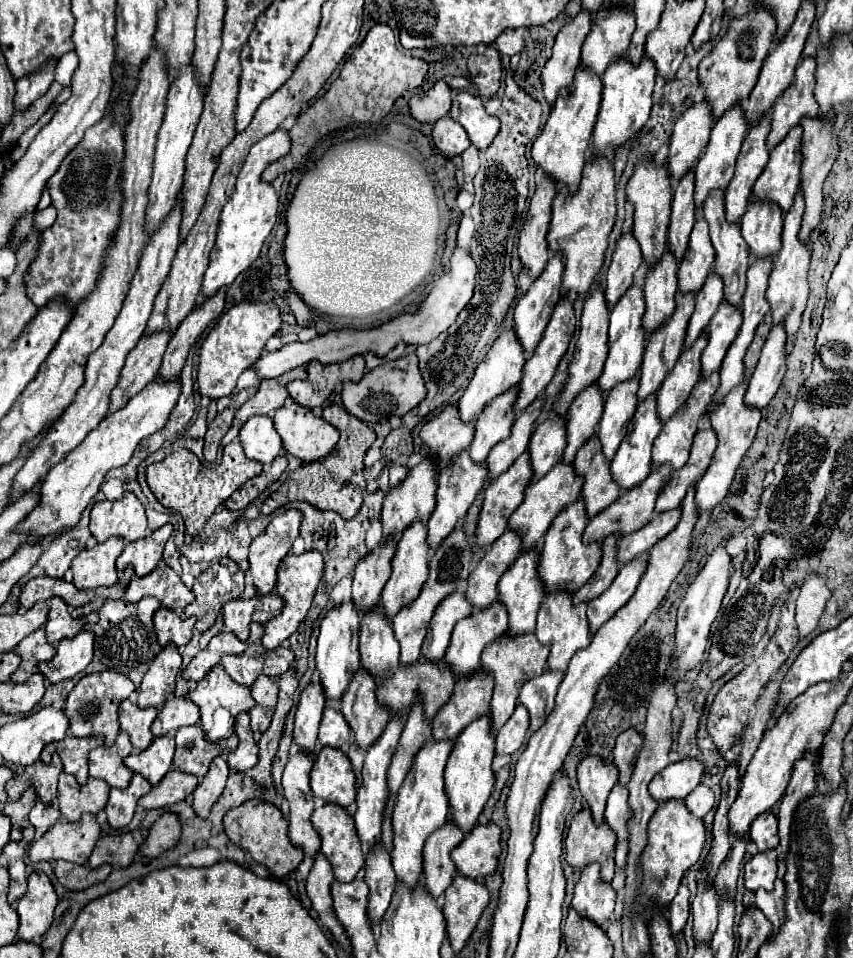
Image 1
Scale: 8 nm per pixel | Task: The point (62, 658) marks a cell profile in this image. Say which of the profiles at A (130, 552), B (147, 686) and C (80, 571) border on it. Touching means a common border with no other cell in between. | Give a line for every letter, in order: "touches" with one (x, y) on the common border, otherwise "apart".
A: apart
B: apart
C: apart

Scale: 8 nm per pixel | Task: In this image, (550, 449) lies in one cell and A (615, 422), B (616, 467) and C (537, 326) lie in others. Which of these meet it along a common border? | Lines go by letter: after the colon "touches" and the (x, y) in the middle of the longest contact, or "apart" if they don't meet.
A: apart
B: apart
C: apart

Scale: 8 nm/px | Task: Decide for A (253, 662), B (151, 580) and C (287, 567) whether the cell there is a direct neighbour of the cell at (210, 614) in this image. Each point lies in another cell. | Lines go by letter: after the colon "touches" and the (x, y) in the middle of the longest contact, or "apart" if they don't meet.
A: apart
B: touches (190, 602)
C: apart

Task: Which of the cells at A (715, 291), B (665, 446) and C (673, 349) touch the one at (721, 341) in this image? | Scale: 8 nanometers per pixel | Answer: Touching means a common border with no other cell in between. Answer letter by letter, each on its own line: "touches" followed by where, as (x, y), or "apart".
A: touches (715, 315)
B: touches (710, 374)
C: apart

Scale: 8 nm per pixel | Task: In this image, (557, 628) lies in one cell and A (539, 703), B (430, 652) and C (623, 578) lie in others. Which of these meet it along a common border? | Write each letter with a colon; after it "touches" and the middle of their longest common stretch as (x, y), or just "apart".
A: touches (554, 670)
B: apart
C: touches (587, 620)

